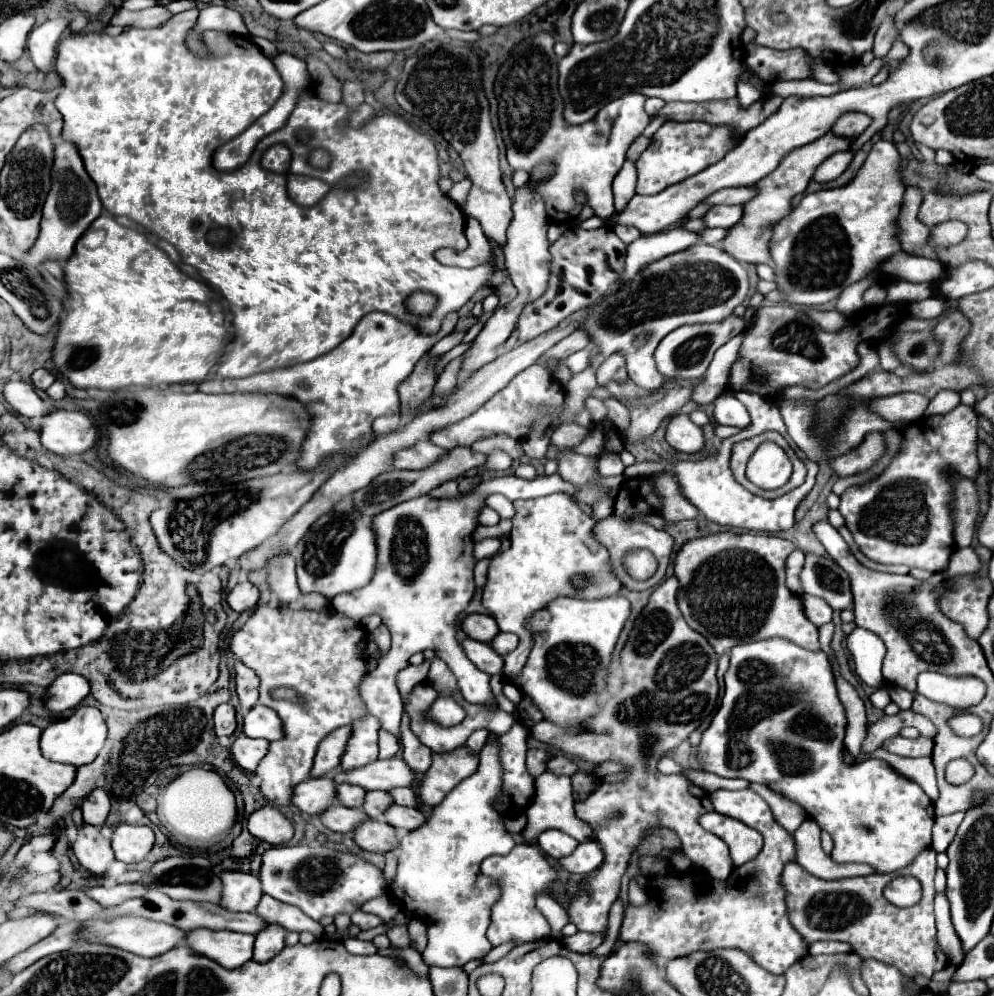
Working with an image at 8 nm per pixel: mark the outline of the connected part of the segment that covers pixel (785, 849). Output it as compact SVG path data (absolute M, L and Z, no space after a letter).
M716 790L710 794L712 802L730 802L730 814L732 818L756 828L764 836L764 848L762 852L742 868L734 868L730 874L730 880L714 880L704 872L688 872L688 874L678 874L672 866L668 868L668 874L660 874L650 878L650 892L648 892L648 902L642 908L628 906L624 914L624 926L620 928L620 940L622 942L642 942L648 946L654 954L662 958L678 958L686 956L696 950L714 950L714 948L740 948L746 954L754 958L756 964L760 964L764 970L772 974L784 974L794 962L798 962L804 952L806 952L806 942L800 938L800 934L792 928L788 922L788 912L784 904L784 890L780 886L780 874L782 868L794 860L796 854L796 842L794 836L784 830L770 806L762 796L758 796L754 790Z

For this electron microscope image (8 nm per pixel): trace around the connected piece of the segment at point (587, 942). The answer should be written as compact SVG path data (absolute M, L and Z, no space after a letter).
M576 932L574 936L568 936L564 940L564 946L570 952L578 952L578 954L590 954L594 948L598 948L602 944L604 936L600 934L586 934L586 932Z

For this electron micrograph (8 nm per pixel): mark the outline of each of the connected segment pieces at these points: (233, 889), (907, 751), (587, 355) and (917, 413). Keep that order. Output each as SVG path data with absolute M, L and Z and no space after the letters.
M222 872L222 906L230 912L252 912L262 896L260 880L252 874Z
M892 736L882 744L884 750L890 750L892 754L906 756L906 758L916 758L916 756L930 756L934 742L930 738L918 736L918 738L902 738L902 736Z
M586 348L586 350L580 350L580 352L576 352L576 354L570 354L570 356L566 358L566 364L568 364L568 368L576 374L576 372L582 372L582 370L588 368L590 358L592 358L592 350Z
M898 394L888 398L876 398L870 402L870 408L890 422L912 422L922 418L928 402L930 400L920 394Z

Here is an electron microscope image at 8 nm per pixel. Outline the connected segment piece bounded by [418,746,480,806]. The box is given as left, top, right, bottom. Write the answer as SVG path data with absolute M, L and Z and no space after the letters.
M460 746L458 750L452 750L450 754L432 754L432 766L424 774L420 786L418 786L418 800L422 806L436 806L442 802L442 798L464 778L472 776L480 764L480 752L472 752L466 746Z

